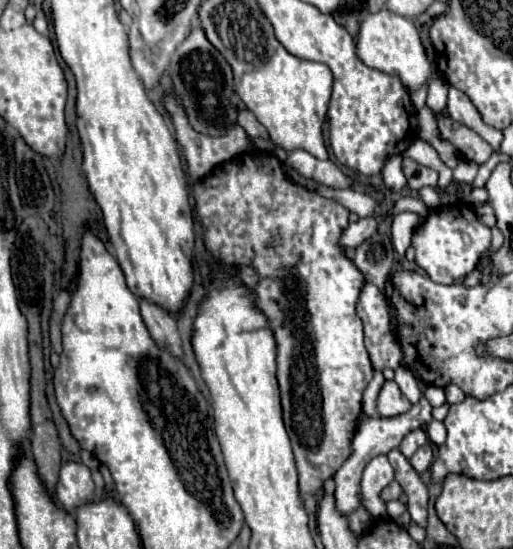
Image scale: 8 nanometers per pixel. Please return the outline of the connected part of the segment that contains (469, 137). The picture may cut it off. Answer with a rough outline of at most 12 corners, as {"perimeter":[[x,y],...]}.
{"perimeter":[[439,116],[441,138],[465,156],[485,164],[493,154],[473,130]]}

